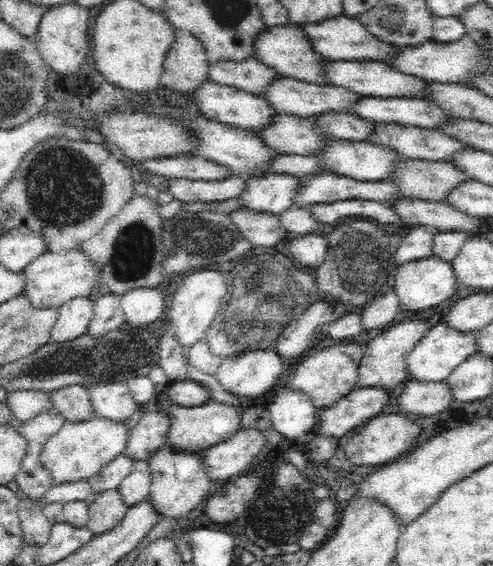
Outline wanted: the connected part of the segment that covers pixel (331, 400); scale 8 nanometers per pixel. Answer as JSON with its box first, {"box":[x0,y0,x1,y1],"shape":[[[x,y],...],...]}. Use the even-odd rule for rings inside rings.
{"box":[288,341,363,411],"shape":[[[345,341],[322,349],[313,356],[305,357],[300,364],[294,367],[294,372],[290,375],[294,377],[294,380],[288,382],[288,388],[304,393],[318,411],[332,406],[344,398],[344,395],[350,394],[357,388],[358,363],[363,355],[361,348],[358,344]]]}

